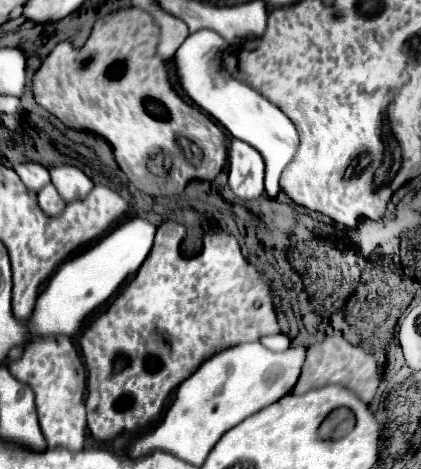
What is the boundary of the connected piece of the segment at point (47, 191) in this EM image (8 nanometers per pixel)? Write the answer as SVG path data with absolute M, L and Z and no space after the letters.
M47 184L39 194L37 194L37 204L47 216L59 216L59 212L65 208L65 202L59 198L57 190Z

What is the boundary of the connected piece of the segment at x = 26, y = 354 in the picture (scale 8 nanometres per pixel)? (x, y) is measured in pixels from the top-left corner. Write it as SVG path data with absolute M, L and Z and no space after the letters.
M45 336L35 338L23 348L21 358L9 362L9 372L29 384L35 392L37 416L47 446L63 444L69 450L81 450L87 436L87 414L85 414L85 390L87 372L69 336Z

